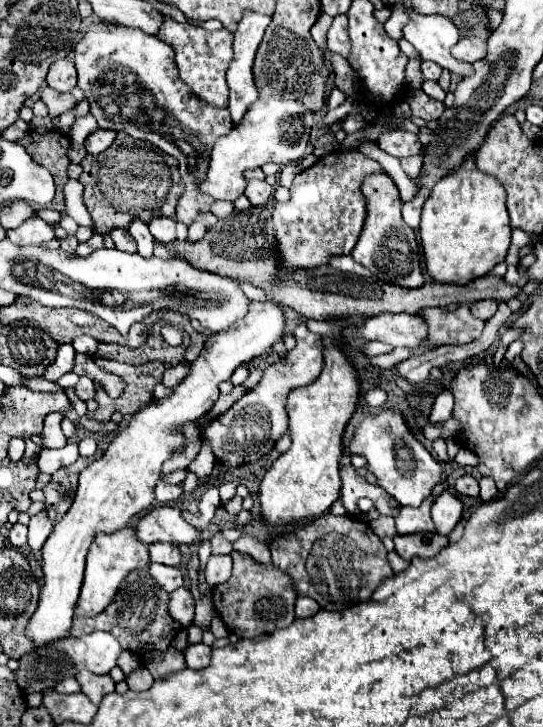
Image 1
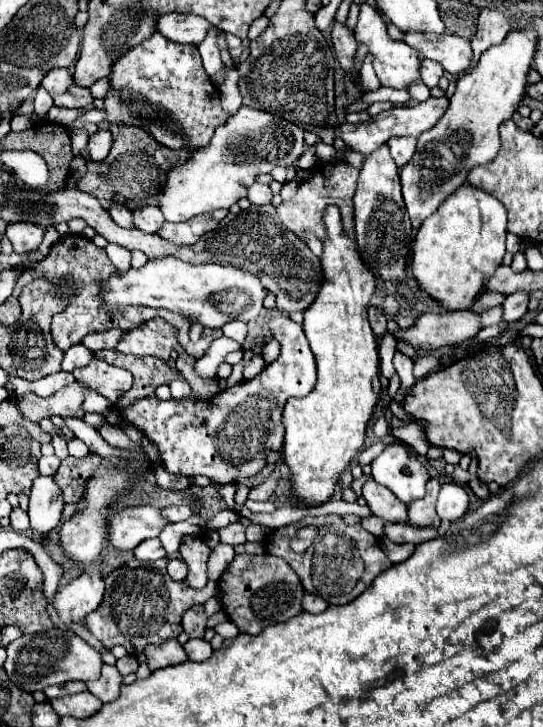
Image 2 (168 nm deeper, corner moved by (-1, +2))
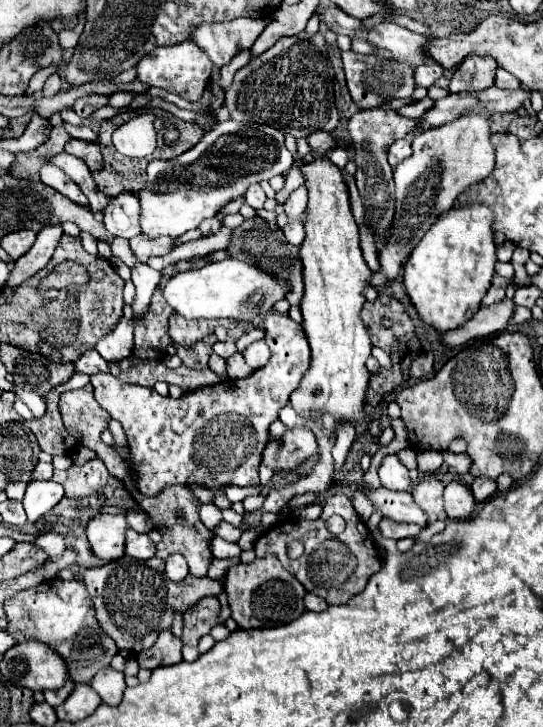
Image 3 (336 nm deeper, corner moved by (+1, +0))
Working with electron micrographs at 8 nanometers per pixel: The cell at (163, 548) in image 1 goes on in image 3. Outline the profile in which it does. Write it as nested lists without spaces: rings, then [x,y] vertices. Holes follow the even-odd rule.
[[[132,529],[126,531],[126,555],[134,559],[148,559],[156,551],[156,545],[150,541],[148,535],[136,533]]]

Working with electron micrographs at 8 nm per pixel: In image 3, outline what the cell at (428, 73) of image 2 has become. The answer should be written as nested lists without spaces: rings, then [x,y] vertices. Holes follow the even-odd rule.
[[[436,63],[420,65],[420,67],[414,69],[416,85],[420,85],[420,87],[432,87],[434,81],[436,81],[438,77],[442,77],[442,73],[444,73],[444,69],[442,69],[440,65],[436,65]]]

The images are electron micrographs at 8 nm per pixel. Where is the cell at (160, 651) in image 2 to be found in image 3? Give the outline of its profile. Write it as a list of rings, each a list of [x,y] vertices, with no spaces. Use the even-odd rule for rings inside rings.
[[[164,629],[158,635],[158,641],[148,649],[136,655],[136,661],[142,669],[156,669],[162,665],[174,665],[178,661],[182,661],[182,641],[178,637],[172,635],[170,629]]]

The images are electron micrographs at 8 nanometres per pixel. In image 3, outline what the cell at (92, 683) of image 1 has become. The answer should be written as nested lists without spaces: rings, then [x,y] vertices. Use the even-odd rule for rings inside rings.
[[[106,667],[106,669],[96,673],[90,687],[102,697],[102,701],[106,705],[118,705],[122,701],[122,693],[126,689],[124,673],[114,671],[112,667]]]

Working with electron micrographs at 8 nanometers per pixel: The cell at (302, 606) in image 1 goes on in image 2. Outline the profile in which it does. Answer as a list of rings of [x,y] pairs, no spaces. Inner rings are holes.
[[[306,593],[304,599],[302,599],[302,609],[308,611],[308,613],[322,613],[326,607],[328,607],[328,603],[322,597],[318,597],[318,595]]]

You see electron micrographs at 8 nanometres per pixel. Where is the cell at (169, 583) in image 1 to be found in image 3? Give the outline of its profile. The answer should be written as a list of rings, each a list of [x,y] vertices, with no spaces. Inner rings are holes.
[[[178,553],[170,555],[166,559],[166,575],[172,579],[172,581],[182,581],[186,575],[188,575],[188,565],[186,565],[186,559]]]

